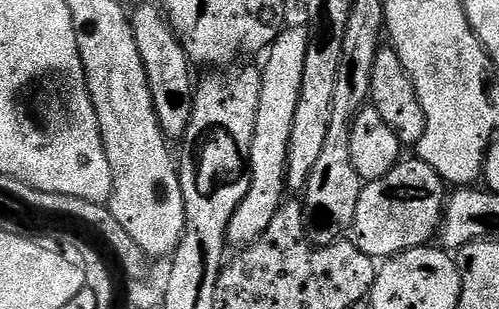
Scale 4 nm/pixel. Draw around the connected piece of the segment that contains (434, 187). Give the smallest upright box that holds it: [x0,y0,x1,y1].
[353,160,446,259]

